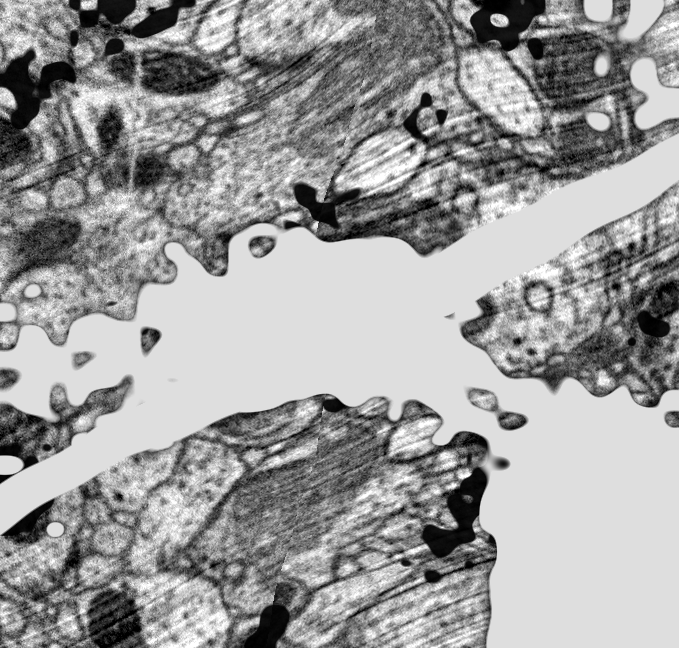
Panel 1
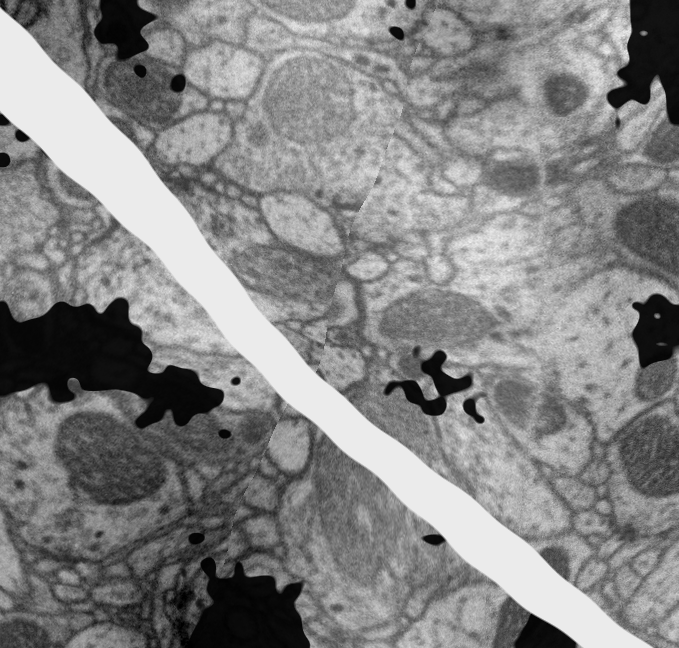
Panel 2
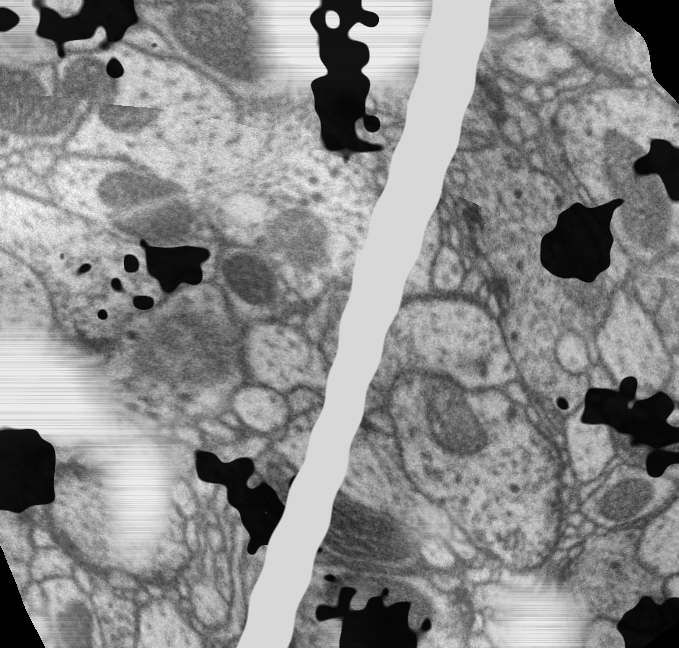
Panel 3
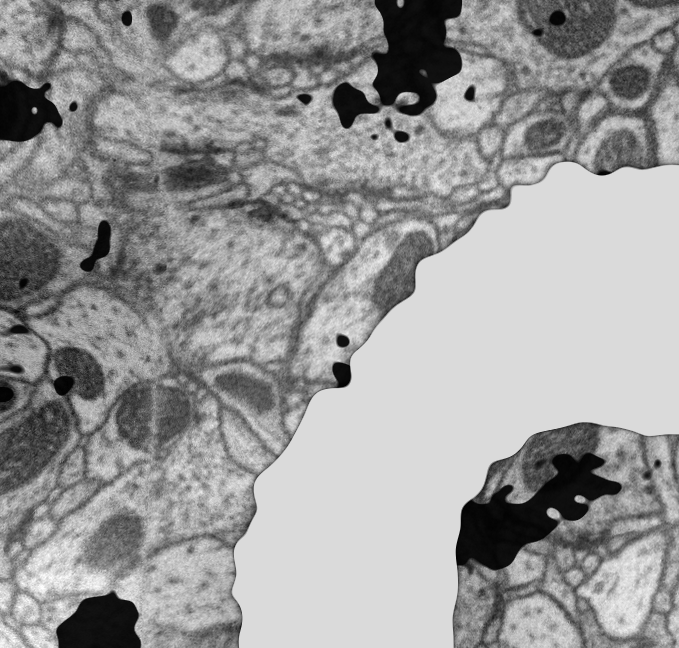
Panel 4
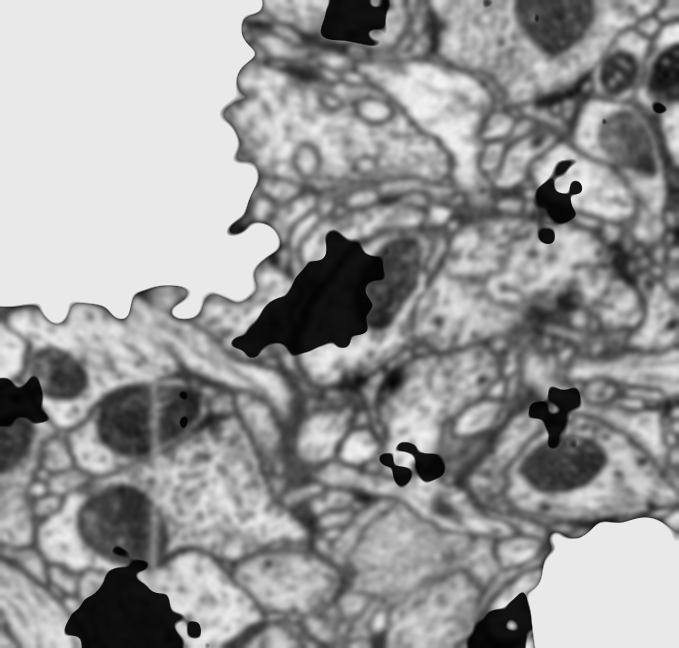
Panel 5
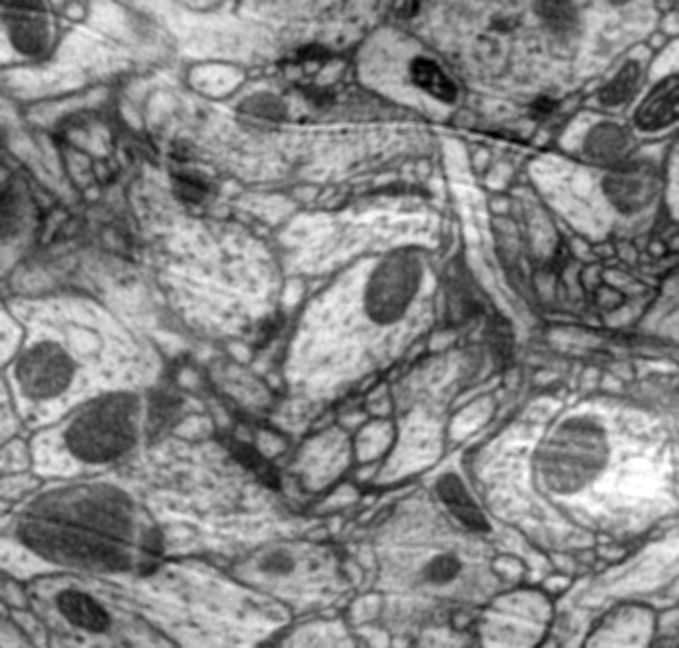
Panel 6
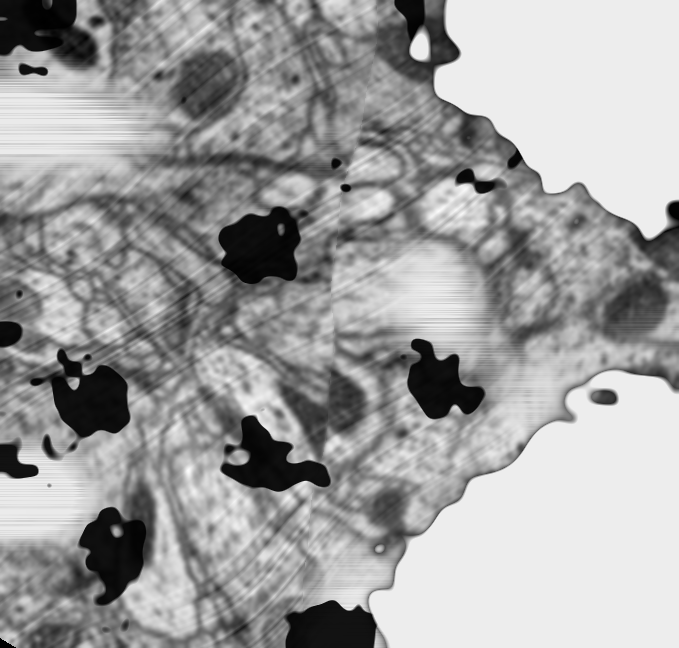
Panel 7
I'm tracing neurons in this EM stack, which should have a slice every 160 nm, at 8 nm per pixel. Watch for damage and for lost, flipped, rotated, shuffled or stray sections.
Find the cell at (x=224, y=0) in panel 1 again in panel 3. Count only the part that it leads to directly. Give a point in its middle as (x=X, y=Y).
(x=538, y=60)

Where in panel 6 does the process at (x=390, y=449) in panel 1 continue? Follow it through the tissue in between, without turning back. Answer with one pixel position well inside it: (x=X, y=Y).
(x=374, y=442)

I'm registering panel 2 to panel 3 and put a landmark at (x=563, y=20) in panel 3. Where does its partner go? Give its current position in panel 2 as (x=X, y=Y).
(x=485, y=1)

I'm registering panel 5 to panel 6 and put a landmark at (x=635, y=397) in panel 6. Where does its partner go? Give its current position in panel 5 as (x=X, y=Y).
(x=634, y=420)

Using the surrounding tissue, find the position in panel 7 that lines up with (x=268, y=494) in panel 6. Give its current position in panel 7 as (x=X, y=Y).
(x=503, y=206)

